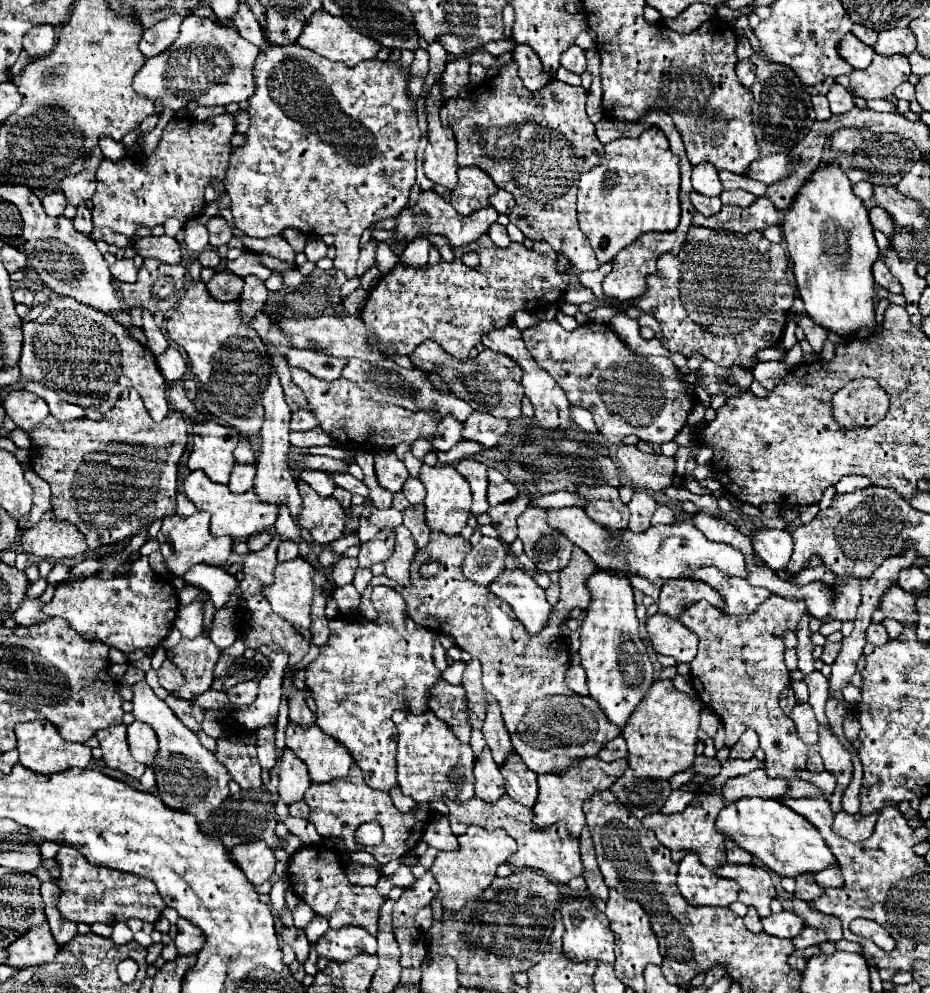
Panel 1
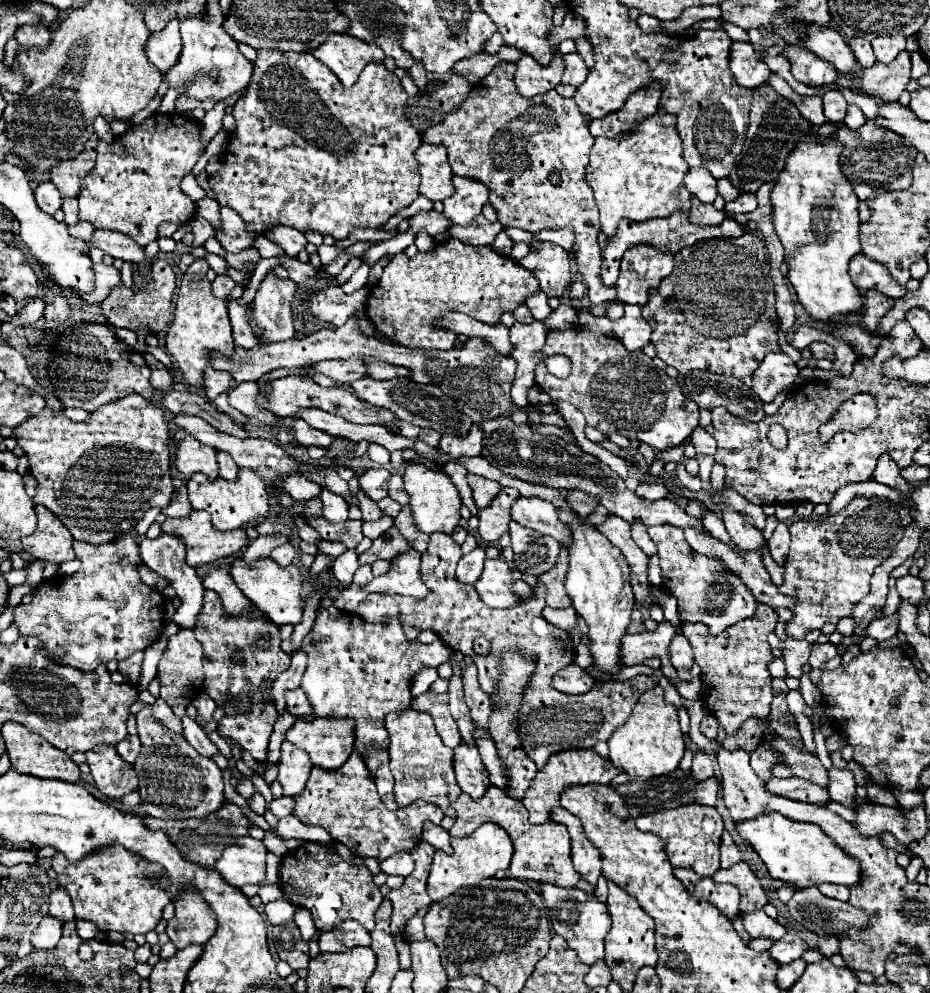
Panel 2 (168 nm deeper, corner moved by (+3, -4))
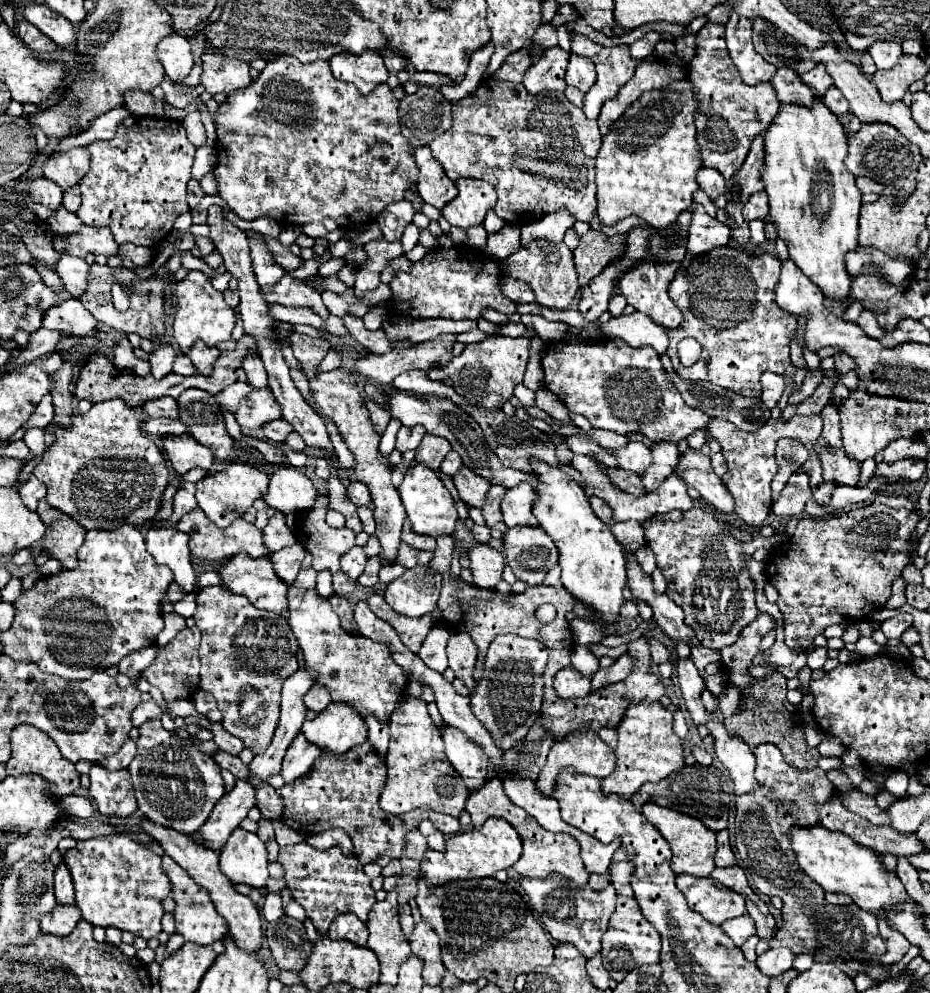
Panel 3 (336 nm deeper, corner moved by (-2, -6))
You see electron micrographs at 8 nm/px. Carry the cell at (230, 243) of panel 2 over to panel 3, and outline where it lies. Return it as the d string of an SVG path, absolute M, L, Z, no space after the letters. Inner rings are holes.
M267 237L265 241L267 241L267 245L269 245L269 249L271 249L271 253L273 253L275 261L277 261L277 265L281 265L285 271L295 271L297 267L301 267L303 261L297 255L293 255L287 247L283 247L279 239Z

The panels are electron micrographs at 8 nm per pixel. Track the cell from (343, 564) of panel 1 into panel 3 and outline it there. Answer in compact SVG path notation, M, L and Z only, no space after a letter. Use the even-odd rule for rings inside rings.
M353 547L351 551L347 551L343 557L341 557L341 571L345 575L349 575L353 581L357 581L357 577L361 575L361 571L365 569L365 563L367 563L367 555L361 547Z

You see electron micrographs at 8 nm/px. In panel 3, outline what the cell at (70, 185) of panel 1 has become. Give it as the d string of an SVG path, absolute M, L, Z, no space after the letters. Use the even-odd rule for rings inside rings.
M85 147L55 151L47 157L43 171L47 179L55 181L63 189L69 189L77 185L81 177L89 171L89 153L85 151Z

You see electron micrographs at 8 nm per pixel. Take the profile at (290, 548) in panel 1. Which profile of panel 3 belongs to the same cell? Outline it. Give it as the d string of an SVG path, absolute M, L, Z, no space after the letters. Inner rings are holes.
M295 543L291 547L285 547L277 553L271 555L271 563L273 563L273 571L277 573L277 577L287 583L293 585L299 569L301 569L301 561L305 557L305 549L301 547L301 543Z

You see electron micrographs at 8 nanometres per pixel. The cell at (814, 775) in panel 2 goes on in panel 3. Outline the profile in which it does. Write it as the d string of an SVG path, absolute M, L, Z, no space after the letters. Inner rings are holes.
M761 743L753 749L757 757L755 779L761 789L737 797L737 819L735 819L735 849L741 859L741 867L751 875L755 887L763 895L777 895L783 901L781 917L783 925L777 929L777 939L789 947L795 955L821 951L823 945L815 929L815 913L825 905L825 891L813 883L797 867L795 851L787 845L791 827L815 827L819 825L819 805L827 803L835 787L827 779L827 773L819 767L811 771L793 771L777 745Z

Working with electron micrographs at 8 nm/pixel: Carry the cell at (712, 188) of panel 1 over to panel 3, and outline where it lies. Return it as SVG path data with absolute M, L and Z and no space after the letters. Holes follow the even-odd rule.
M703 167L699 173L697 173L697 183L699 187L711 197L711 199L717 199L719 195L725 193L725 179L723 175L717 171L717 169L709 169L709 167Z

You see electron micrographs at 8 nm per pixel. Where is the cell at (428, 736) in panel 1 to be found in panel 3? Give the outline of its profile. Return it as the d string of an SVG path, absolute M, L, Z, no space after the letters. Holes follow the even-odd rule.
M403 695L397 709L389 717L389 727L391 743L385 755L387 783L379 799L381 809L391 815L409 813L413 809L431 809L451 817L459 817L459 813L465 809L469 789L443 753L443 739L439 727L427 713L427 703L417 697Z

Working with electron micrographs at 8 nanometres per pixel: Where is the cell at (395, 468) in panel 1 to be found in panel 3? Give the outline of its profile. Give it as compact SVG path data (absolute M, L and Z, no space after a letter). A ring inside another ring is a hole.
M351 481L351 485L345 489L345 495L347 499L359 507L359 505L369 505L369 489L363 485L363 483L357 483L357 481Z

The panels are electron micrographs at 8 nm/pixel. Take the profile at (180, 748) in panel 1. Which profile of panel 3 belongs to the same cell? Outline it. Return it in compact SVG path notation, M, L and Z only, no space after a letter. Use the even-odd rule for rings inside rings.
M147 719L139 727L137 755L127 771L131 773L139 811L153 823L179 833L195 833L225 793L221 769L213 757L201 753L189 739L163 729L159 719Z

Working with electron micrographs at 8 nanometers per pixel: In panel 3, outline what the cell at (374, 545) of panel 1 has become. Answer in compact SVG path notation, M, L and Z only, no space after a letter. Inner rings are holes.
M401 543L399 555L397 555L397 563L405 565L407 569L411 569L415 565L427 565L431 561L431 557L433 557L431 551L417 551L417 549L409 547L407 543Z

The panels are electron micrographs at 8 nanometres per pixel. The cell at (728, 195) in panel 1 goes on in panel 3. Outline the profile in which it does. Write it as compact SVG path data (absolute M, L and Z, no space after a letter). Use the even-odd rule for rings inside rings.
M759 191L749 197L749 201L743 207L743 217L745 221L753 219L765 219L769 215L769 203L767 203L767 193Z

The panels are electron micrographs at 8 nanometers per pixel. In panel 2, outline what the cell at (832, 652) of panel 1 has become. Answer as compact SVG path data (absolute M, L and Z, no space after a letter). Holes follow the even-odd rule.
M824 643L824 645L818 645L818 647L812 647L812 655L808 659L808 663L814 667L814 669L820 669L826 661L834 659L836 657L836 647L832 643Z

